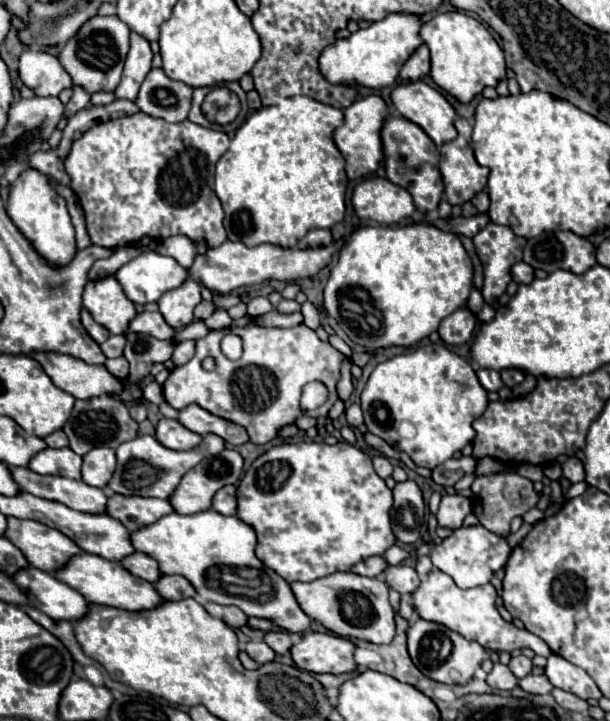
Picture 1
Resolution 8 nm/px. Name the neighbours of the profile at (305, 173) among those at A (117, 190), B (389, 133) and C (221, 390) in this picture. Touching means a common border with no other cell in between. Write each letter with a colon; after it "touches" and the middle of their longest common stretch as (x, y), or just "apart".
A: touches (216, 193)
B: apart
C: apart

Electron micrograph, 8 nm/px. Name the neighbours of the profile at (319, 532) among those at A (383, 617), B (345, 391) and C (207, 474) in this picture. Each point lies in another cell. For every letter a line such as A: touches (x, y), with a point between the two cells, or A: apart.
A: touches (320, 577)
B: apart
C: touches (241, 477)

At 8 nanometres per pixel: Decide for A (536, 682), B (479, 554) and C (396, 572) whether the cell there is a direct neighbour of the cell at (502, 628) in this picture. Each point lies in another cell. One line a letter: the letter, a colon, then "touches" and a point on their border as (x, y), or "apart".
A: apart
B: touches (456, 583)
C: touches (417, 587)

